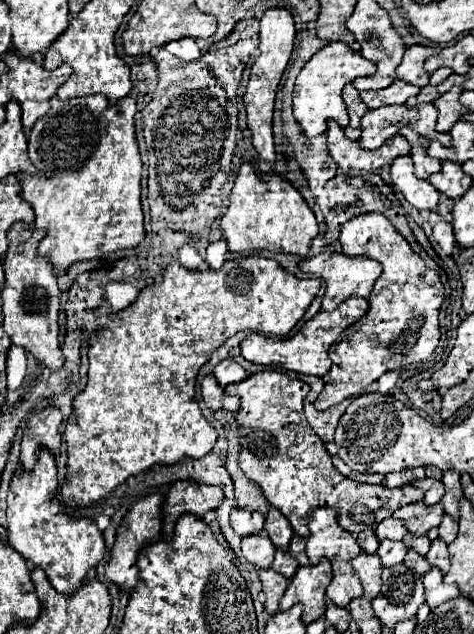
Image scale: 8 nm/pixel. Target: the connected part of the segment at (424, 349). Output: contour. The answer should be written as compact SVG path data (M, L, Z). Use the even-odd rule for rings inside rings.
M369 212L369 214L361 214L361 216L351 218L341 228L339 242L343 246L343 254L347 254L347 256L367 256L367 258L379 260L383 264L383 274L375 282L375 286L373 286L373 290L367 298L369 304L371 304L369 312L357 324L353 324L349 328L349 330L357 330L357 332L349 334L341 342L337 342L335 354L331 354L333 366L327 374L327 382L325 382L323 392L315 400L317 410L327 410L333 404L339 404L347 398L361 394L371 382L375 382L381 374L385 374L389 370L401 370L407 364L427 360L433 354L433 350L437 348L439 336L441 336L441 332L439 332L439 308L445 300L443 282L441 282L439 274L435 270L431 270L419 254L413 252L409 242L393 228L393 224L383 214Z

